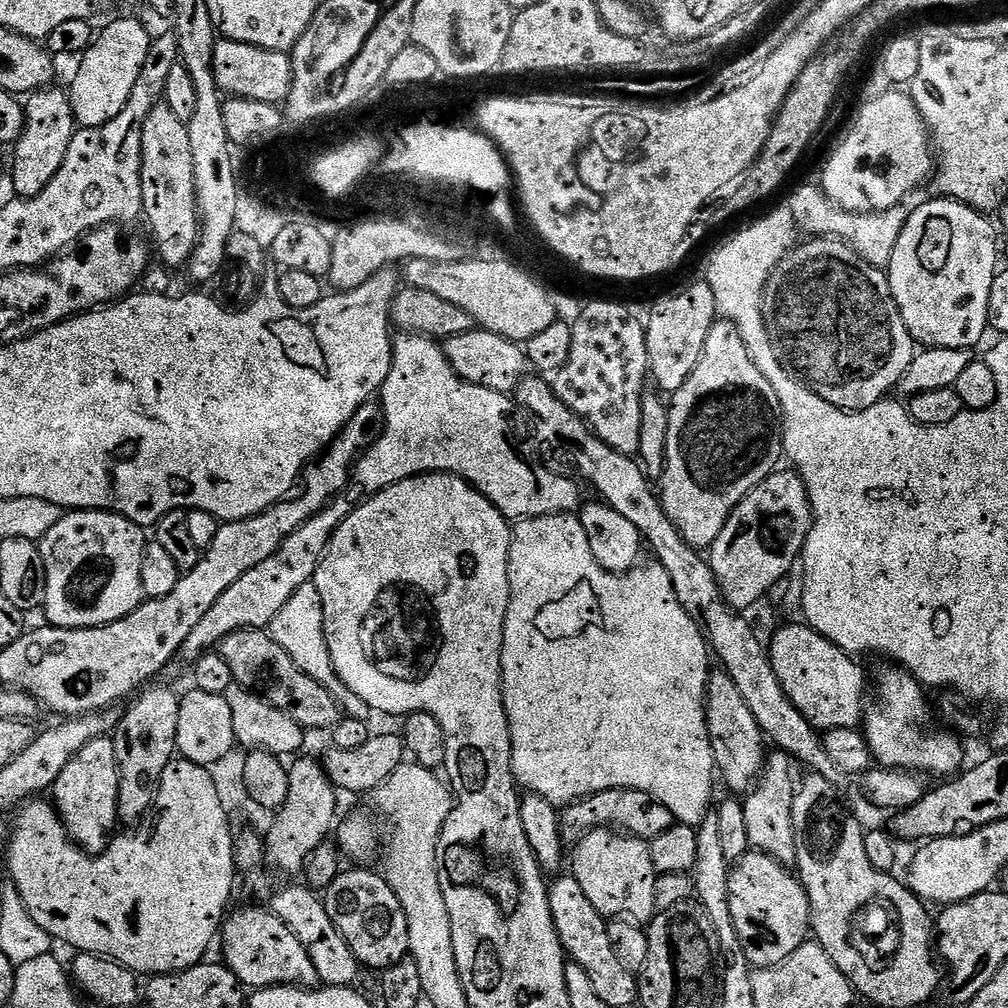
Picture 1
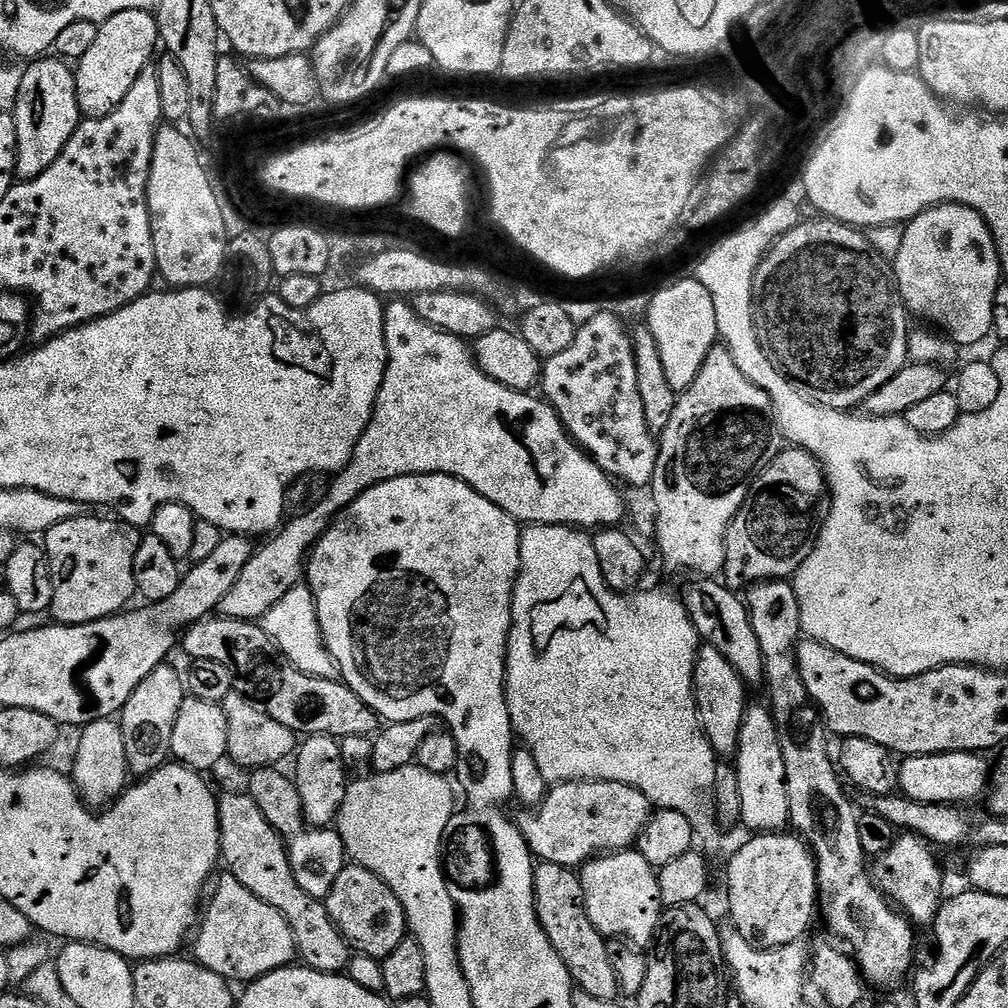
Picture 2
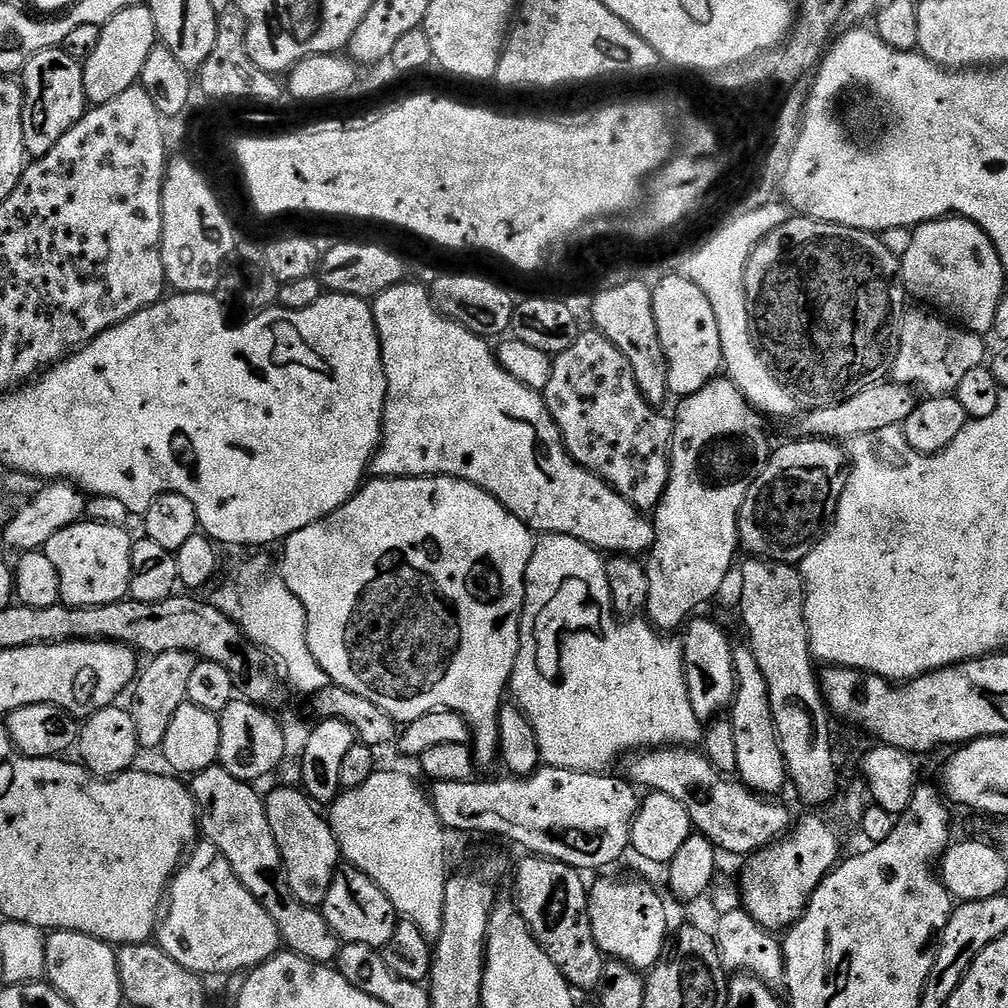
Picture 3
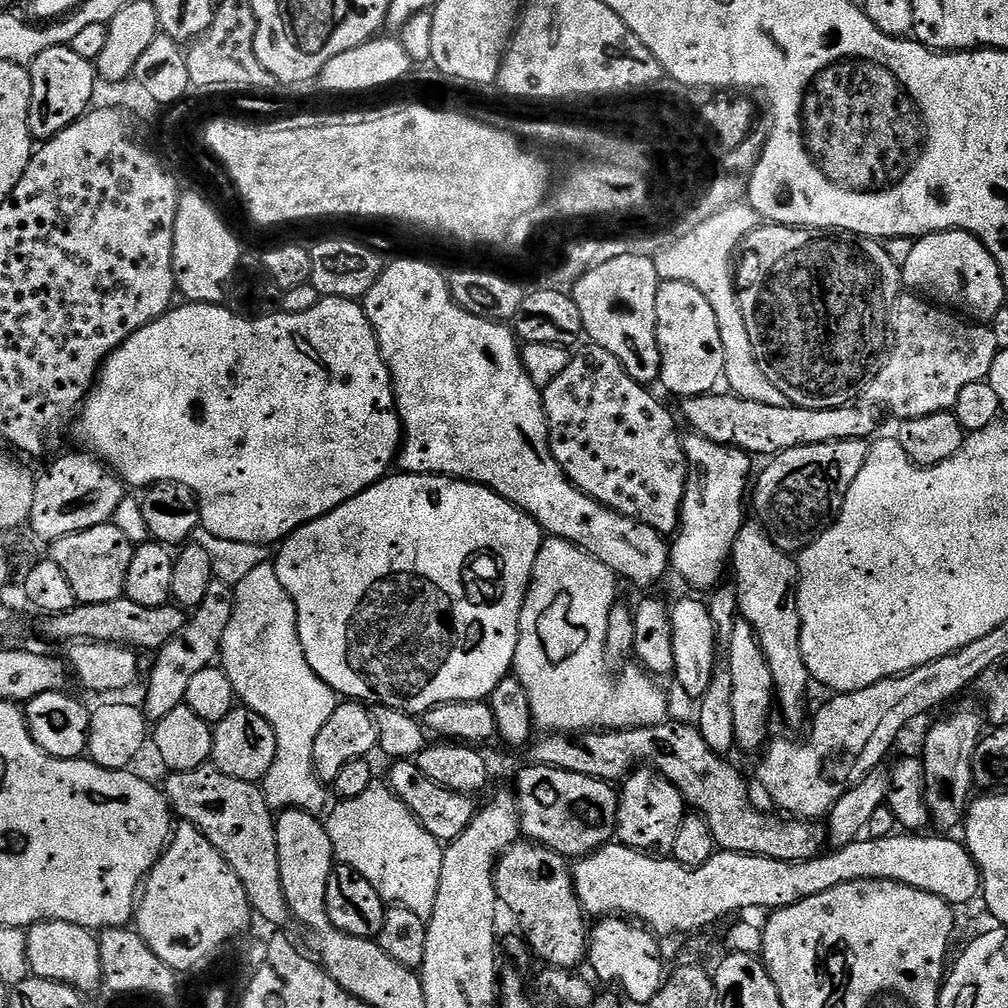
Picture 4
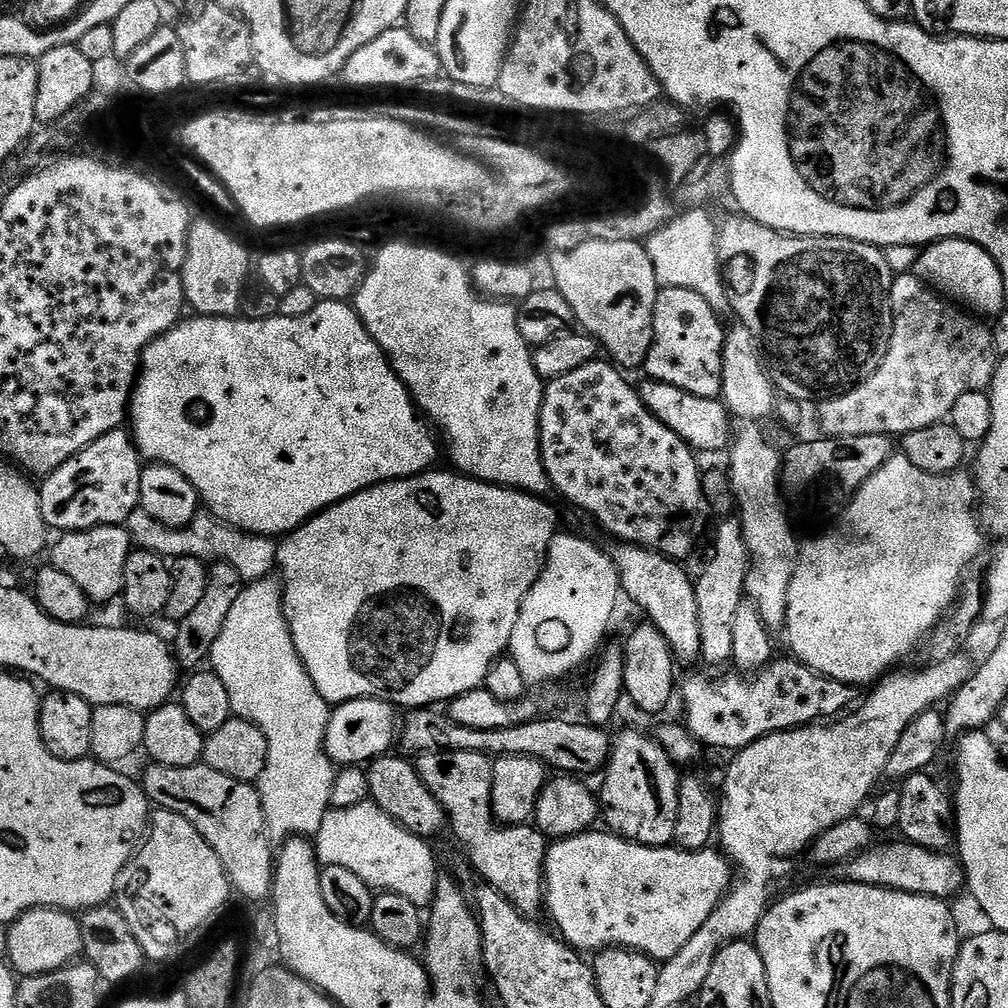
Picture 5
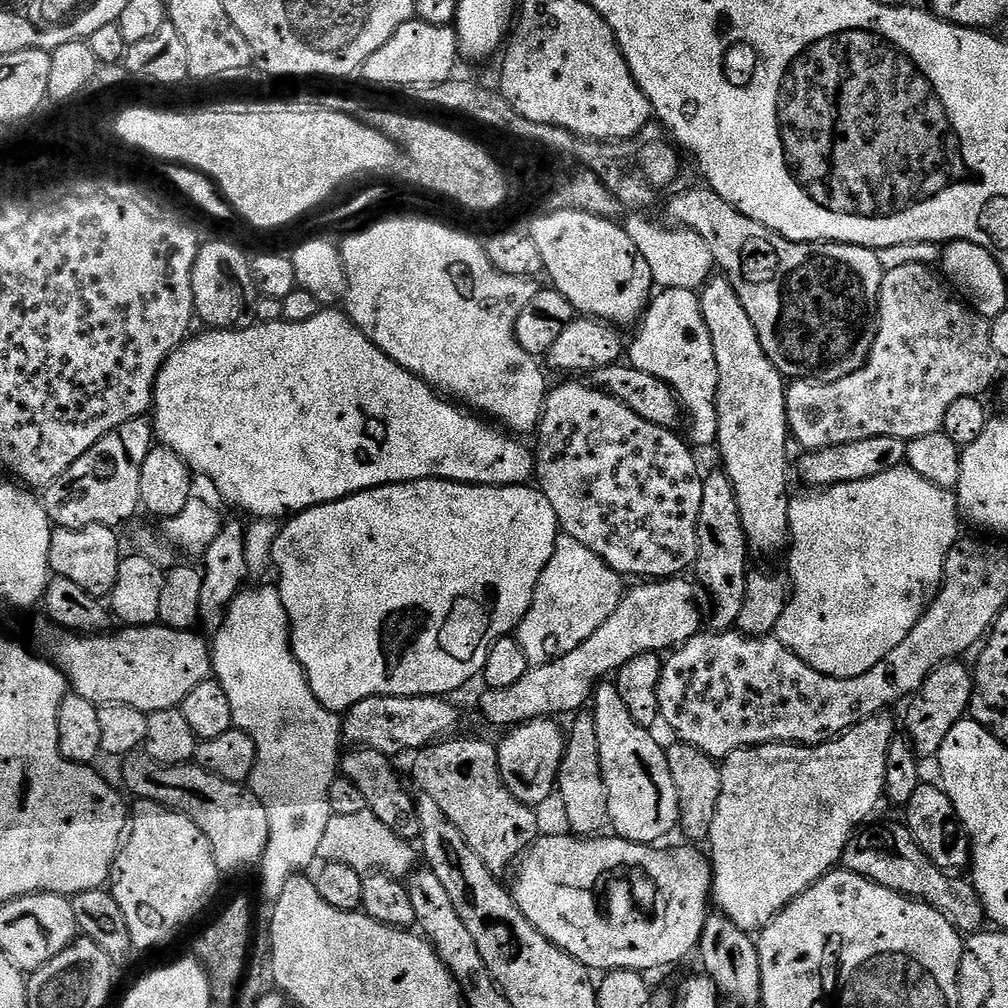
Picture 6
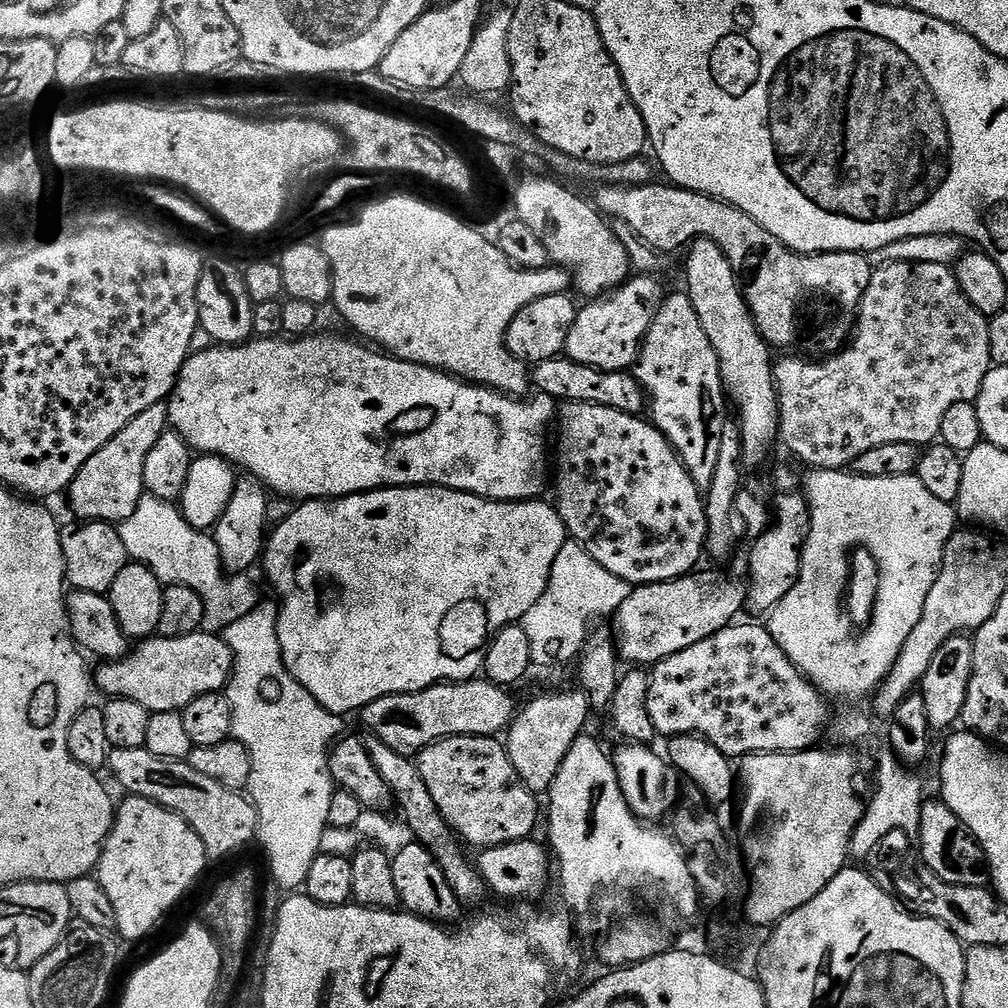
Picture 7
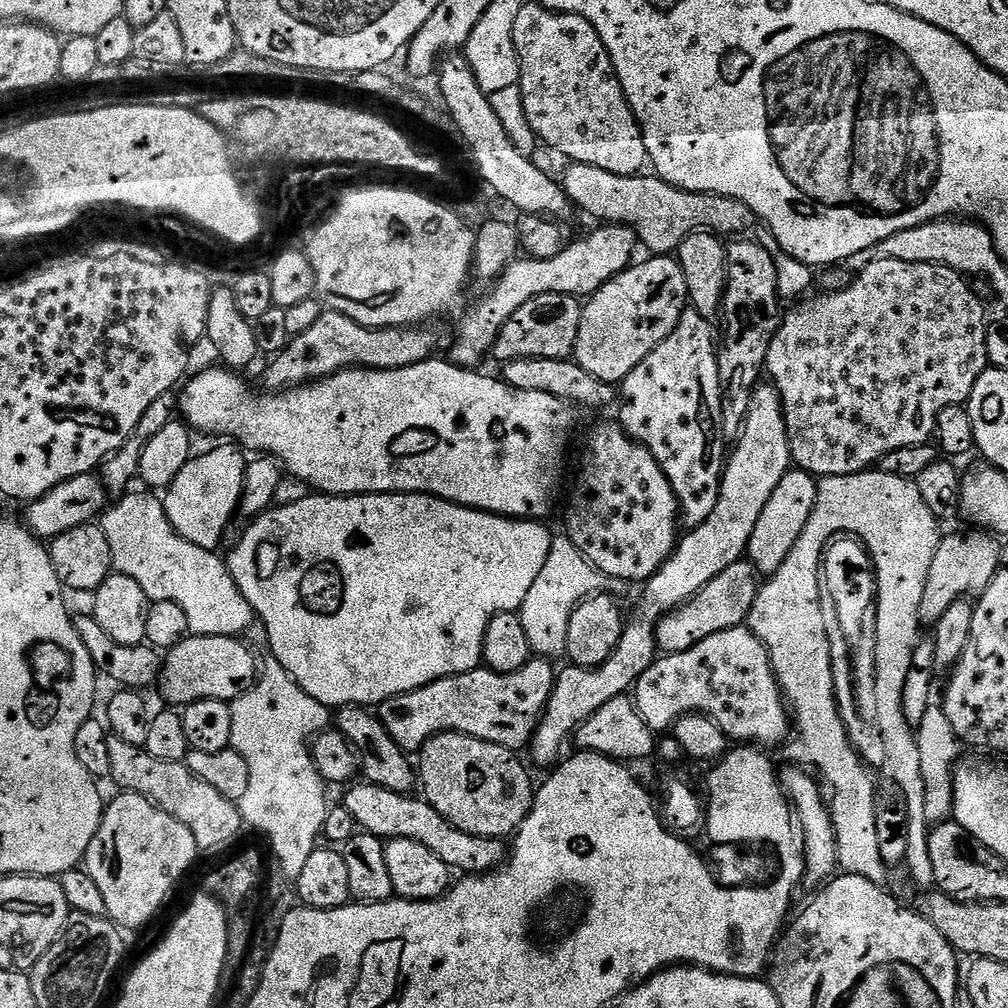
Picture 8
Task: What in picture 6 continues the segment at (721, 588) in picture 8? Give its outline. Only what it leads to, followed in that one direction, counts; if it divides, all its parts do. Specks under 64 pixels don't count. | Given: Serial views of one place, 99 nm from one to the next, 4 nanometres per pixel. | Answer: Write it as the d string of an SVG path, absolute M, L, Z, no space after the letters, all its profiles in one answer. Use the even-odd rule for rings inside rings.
M656 578L651 582L637 583L640 584L637 588L629 587L619 606L608 614L607 622L598 626L598 630L594 630L594 634L590 638L586 638L586 642L582 642L574 650L570 650L570 654L550 660L546 664L529 667L528 673L514 686L488 688L485 691L485 696L480 700L480 708L484 711L485 718L490 723L504 728L503 730L511 729L518 724L529 724L531 720L561 718L560 716L566 715L567 712L578 711L587 700L589 703L601 681L619 672L622 666L626 666L626 662L647 652L667 653L669 650L679 648L687 640L701 635L700 604L696 601L697 585L692 580L693 585L684 579L688 578Z

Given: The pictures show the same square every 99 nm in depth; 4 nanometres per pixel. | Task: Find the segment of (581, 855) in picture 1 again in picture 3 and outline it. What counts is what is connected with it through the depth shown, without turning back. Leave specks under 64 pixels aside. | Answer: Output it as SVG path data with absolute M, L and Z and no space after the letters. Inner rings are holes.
M600 880L591 885L588 913L594 942L598 942L605 957L626 962L637 970L656 967L670 940L670 908L654 889L634 880Z

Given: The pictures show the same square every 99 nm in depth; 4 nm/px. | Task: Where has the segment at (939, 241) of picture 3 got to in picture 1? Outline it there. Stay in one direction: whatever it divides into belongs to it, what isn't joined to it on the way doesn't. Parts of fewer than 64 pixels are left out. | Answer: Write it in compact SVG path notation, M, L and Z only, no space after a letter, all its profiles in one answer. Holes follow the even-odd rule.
M935 199L909 211L898 246L894 246L894 258L886 269L890 290L917 345L972 350L989 331L990 286L998 271L997 225L968 204Z

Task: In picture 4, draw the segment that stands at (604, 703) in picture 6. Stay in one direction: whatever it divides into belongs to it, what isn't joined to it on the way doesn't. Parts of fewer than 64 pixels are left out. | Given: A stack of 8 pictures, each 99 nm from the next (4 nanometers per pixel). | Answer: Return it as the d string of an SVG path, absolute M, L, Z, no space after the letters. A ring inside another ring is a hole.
M641 766L623 781L618 792L620 805L616 819L615 839L627 848L649 854L668 854L678 838L678 826L686 815L684 795L651 766Z

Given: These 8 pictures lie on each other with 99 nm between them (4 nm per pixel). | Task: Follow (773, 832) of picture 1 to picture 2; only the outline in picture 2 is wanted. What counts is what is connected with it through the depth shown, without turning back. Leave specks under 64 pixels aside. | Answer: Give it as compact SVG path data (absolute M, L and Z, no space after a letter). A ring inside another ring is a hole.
M749 703L745 707L734 757L734 767L738 778L738 796L741 798L740 818L743 827L748 827L749 833L752 834L785 831L789 827L788 815L790 814L790 802L786 798L786 762L782 759L780 735L776 733L776 719L771 711L763 703L761 704Z

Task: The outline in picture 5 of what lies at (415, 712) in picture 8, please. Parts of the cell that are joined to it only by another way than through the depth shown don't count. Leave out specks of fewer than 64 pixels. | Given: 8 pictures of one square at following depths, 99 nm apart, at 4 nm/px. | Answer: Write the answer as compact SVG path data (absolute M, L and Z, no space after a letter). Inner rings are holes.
M373 696L335 705L328 718L324 739L324 749L333 765L367 766L379 756L389 755L398 736L396 712L397 709L388 701L375 700Z

